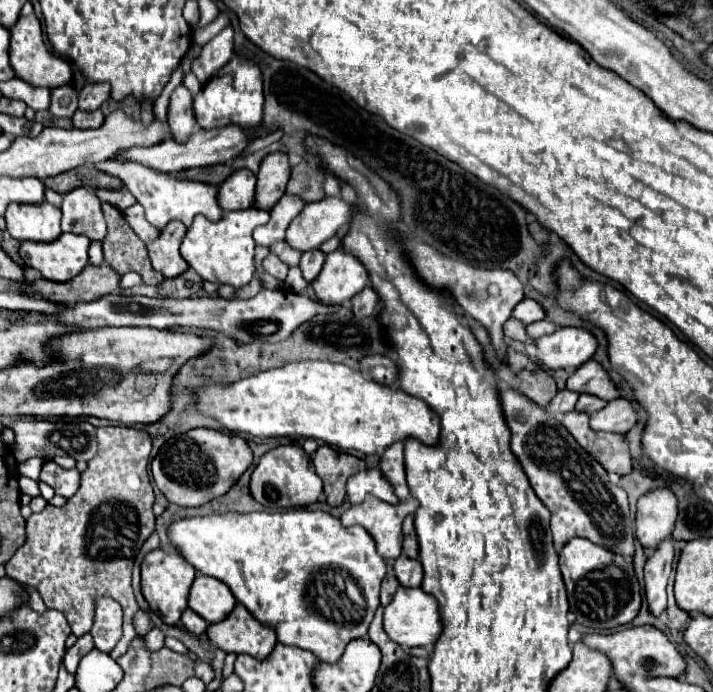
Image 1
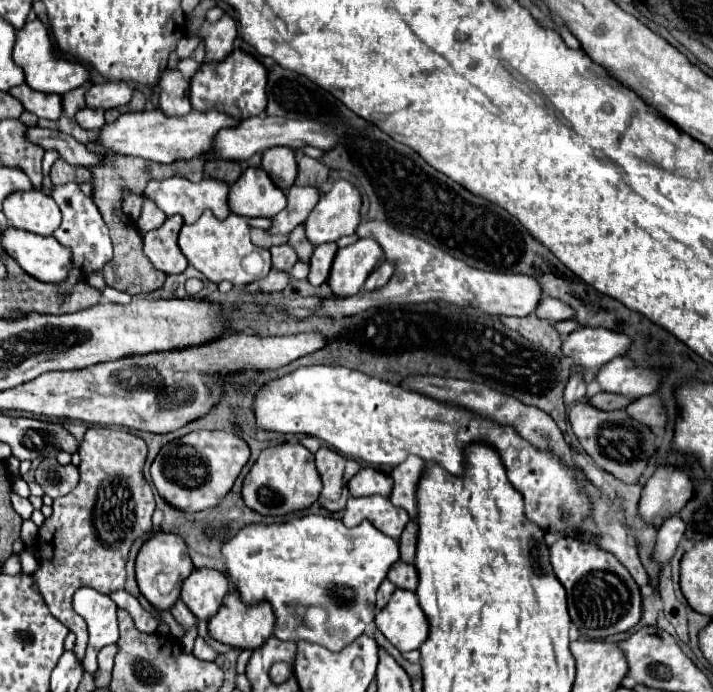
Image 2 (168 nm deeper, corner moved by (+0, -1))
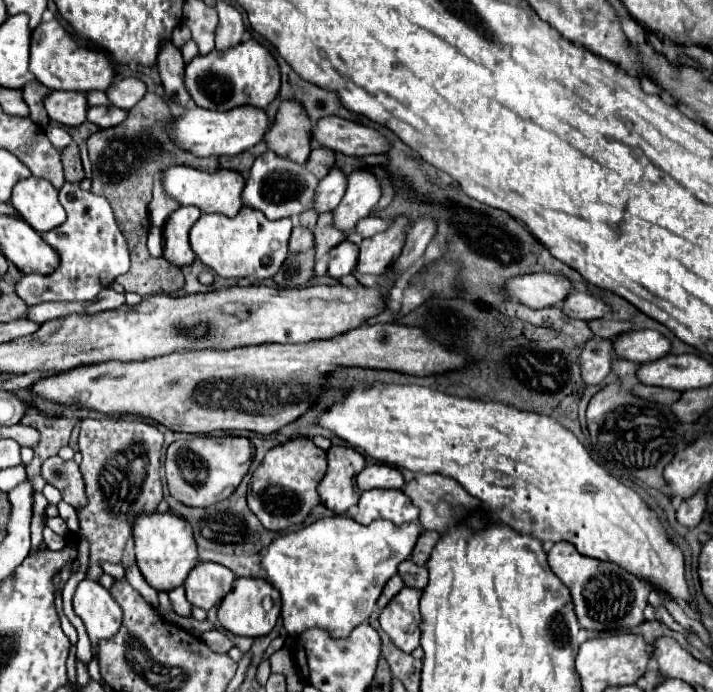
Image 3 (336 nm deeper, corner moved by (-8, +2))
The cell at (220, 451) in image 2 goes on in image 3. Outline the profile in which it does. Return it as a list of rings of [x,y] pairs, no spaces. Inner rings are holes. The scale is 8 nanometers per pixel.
[[[197,436],[191,440],[177,440],[167,448],[165,474],[173,498],[187,506],[211,506],[231,496],[243,476],[247,474],[255,448],[249,438],[241,436]]]

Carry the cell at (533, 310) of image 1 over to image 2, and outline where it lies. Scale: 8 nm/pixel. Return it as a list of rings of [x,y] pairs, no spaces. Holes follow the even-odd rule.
[[[543,297],[543,299],[539,301],[537,309],[535,309],[535,315],[543,317],[545,321],[555,323],[555,321],[563,321],[563,319],[573,317],[573,311],[571,311],[569,305],[561,303],[561,301],[553,299],[553,297]]]

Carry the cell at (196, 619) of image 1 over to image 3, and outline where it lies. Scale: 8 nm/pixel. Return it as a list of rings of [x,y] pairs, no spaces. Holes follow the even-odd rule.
[[[183,586],[173,588],[173,590],[169,590],[167,594],[169,594],[169,600],[171,600],[171,604],[173,604],[173,610],[175,610],[179,616],[191,616],[191,604],[187,602],[187,596],[185,596]]]

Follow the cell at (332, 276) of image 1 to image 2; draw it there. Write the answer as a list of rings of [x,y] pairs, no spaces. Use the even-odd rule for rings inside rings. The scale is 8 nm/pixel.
[[[359,239],[337,251],[327,285],[333,295],[349,297],[361,291],[369,273],[385,261],[383,249],[373,239]]]

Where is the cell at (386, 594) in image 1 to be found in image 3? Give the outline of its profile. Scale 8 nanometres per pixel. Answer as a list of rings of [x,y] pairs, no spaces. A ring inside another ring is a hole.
[[[395,574],[387,584],[385,584],[385,588],[383,588],[383,592],[381,592],[381,596],[379,596],[379,600],[377,600],[377,606],[379,608],[385,608],[387,604],[389,604],[389,600],[403,588],[405,584],[403,584],[403,580]]]

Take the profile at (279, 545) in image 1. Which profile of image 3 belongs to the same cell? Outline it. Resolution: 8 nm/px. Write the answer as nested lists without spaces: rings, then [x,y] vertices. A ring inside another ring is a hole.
[[[329,516],[297,532],[275,538],[271,546],[265,548],[261,566],[269,574],[269,582],[281,592],[281,616],[285,630],[291,636],[297,636],[309,628],[323,628],[329,630],[331,636],[343,638],[355,626],[367,622],[385,582],[397,574],[397,566],[411,556],[411,550],[423,530],[425,528],[419,522],[405,522],[403,526],[397,526],[387,520],[375,520],[369,526],[363,526],[349,516]]]

